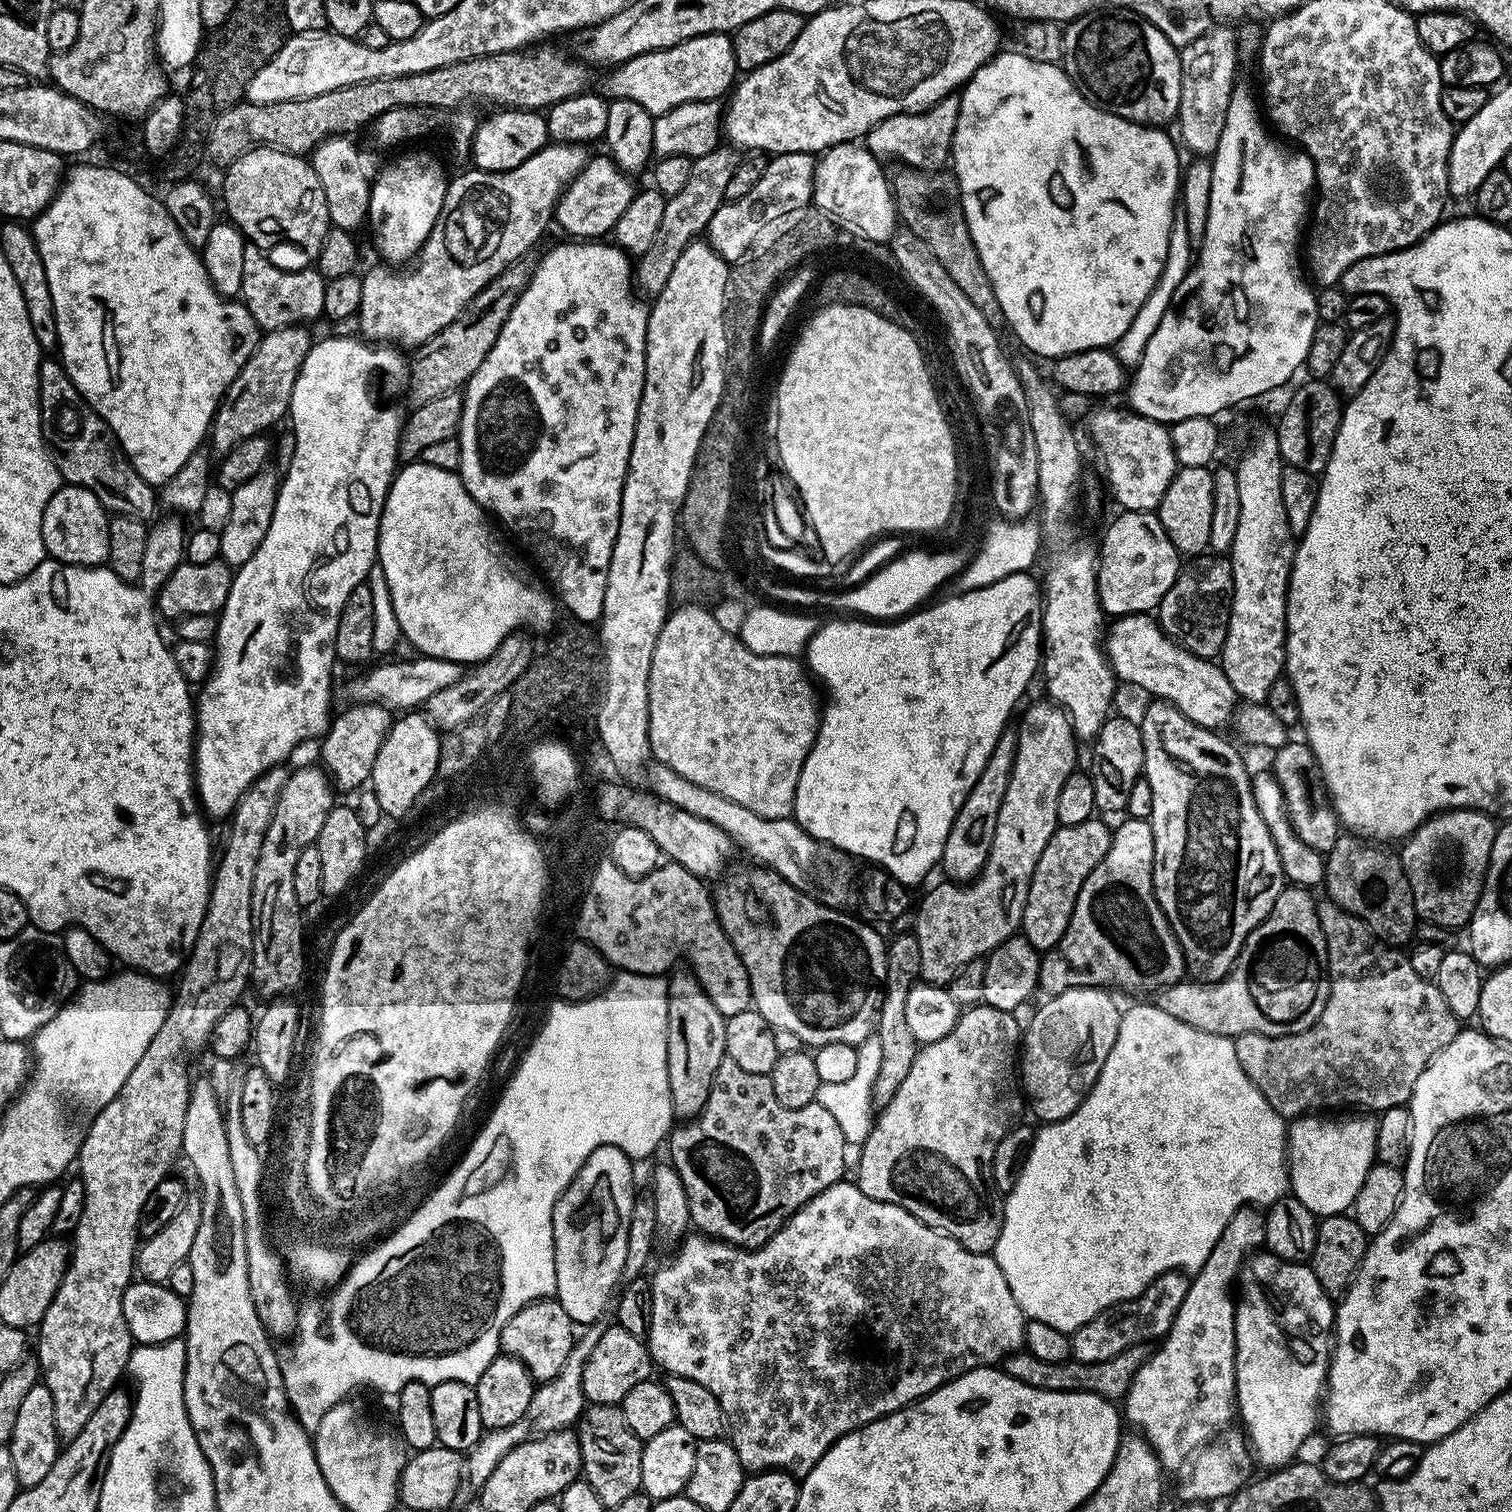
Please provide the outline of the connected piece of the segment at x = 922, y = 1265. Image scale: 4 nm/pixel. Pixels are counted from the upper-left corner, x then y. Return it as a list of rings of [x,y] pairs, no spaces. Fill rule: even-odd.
[[[855,1182],[832,1184],[807,1200],[761,1248],[737,1248],[724,1240],[714,1240],[703,1234],[688,1234],[673,1252],[676,1253],[650,1276],[654,1314],[650,1314],[650,1330],[646,1337],[648,1353],[659,1367],[661,1364],[665,1368],[665,1373],[694,1378],[694,1382],[706,1386],[706,1390],[710,1390],[710,1394],[718,1398],[730,1429],[730,1443],[742,1466],[752,1474],[779,1470],[803,1478],[819,1462],[822,1454],[830,1450],[832,1444],[854,1429],[881,1420],[891,1412],[897,1412],[899,1408],[915,1404],[943,1384],[957,1380],[970,1370],[999,1365],[1007,1356],[1024,1348],[1026,1317],[1018,1302],[1014,1302],[1014,1294],[995,1255],[966,1250],[955,1238],[938,1228],[926,1226],[918,1218],[914,1218],[914,1214],[902,1210],[902,1206],[878,1202],[862,1194]],[[859,1324],[864,1324],[865,1338],[872,1340],[872,1368],[860,1360],[852,1360],[848,1352],[836,1352],[836,1336],[850,1335],[852,1328]]]

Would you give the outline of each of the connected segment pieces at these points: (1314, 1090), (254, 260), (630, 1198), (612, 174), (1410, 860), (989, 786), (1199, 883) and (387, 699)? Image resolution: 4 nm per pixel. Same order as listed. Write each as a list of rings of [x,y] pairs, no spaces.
[[[1319,901],[1317,903],[1317,912],[1319,924],[1322,926],[1322,934],[1326,938],[1326,950],[1328,951],[1328,1001],[1322,1010],[1322,1014],[1314,1022],[1314,1026],[1310,1026],[1293,1036],[1267,1036],[1266,1034],[1251,1032],[1250,1034],[1235,1037],[1238,1066],[1242,1066],[1242,1070],[1246,1070],[1246,1078],[1250,1078],[1250,1082],[1254,1082],[1254,1086],[1258,1086],[1258,1090],[1262,1090],[1262,1098],[1266,1098],[1266,1102],[1270,1102],[1270,1106],[1274,1106],[1276,1113],[1285,1118],[1295,1118],[1315,1113],[1317,1110],[1323,1109],[1320,1107],[1323,1106],[1324,1100],[1332,1108],[1338,1107],[1339,1104],[1345,1104],[1348,1107],[1345,1109],[1363,1110],[1368,1114],[1379,1114],[1388,1108],[1405,1107],[1412,1099],[1413,1087],[1417,1084],[1422,1070],[1437,1053],[1457,1037],[1457,1034],[1462,1030],[1461,1021],[1450,1010],[1446,998],[1443,997],[1436,984],[1416,973],[1414,966],[1410,966],[1408,956],[1405,953],[1400,953],[1403,951],[1399,947],[1385,944],[1384,941],[1379,940],[1360,919],[1349,914],[1348,911],[1342,910],[1332,901]]]
[[[248,242],[243,255],[242,284],[239,299],[248,307],[257,329],[273,332],[279,328],[294,328],[307,325],[307,320],[321,319],[324,316],[325,279],[315,267],[300,268],[291,272],[279,268],[255,244]]]
[[[598,1146],[568,1183],[552,1211],[555,1299],[570,1314],[573,1325],[597,1323],[624,1275],[630,1214],[638,1199],[632,1185],[632,1167],[633,1161],[618,1146]]]
[[[593,155],[584,169],[560,193],[560,199],[556,202],[555,223],[560,223],[572,235],[569,237],[607,237],[604,235],[607,232],[609,235],[615,229],[618,218],[622,218],[622,214],[626,214],[626,206],[630,206],[634,195],[633,177],[623,172],[611,155],[603,155]]]
[[[1449,808],[1447,812],[1438,812],[1422,821],[1406,837],[1402,844],[1404,849],[1399,849],[1398,855],[1404,863],[1404,873],[1410,882],[1416,914],[1421,921],[1437,929],[1463,929],[1467,925],[1484,885],[1484,875],[1490,862],[1490,850],[1494,846],[1497,827],[1497,821],[1489,813],[1480,812],[1477,808]]]
[[[1006,730],[994,742],[994,750],[990,750],[990,758],[986,766],[982,766],[982,774],[978,774],[978,782],[970,790],[970,794],[964,796],[962,806],[950,826],[950,834],[946,834],[946,846],[942,846],[939,871],[944,871],[952,880],[957,880],[957,885],[964,886],[976,879],[980,872],[988,864],[988,855],[994,842],[994,830],[998,826],[998,810],[1002,810],[1002,798],[1006,798],[1006,786],[1010,786],[1010,774],[1014,770],[1014,754],[1018,750],[1018,738],[1016,732]]]
[[[1152,702],[1152,705],[1145,710],[1144,717],[1139,717],[1138,723],[1142,734],[1142,750],[1144,751],[1142,776],[1143,779],[1150,782],[1150,790],[1154,794],[1150,823],[1154,838],[1152,885],[1156,891],[1156,900],[1164,911],[1164,916],[1168,919],[1168,924],[1172,928],[1172,933],[1176,935],[1177,942],[1180,943],[1187,971],[1201,982],[1215,982],[1232,971],[1244,945],[1244,939],[1263,922],[1266,914],[1270,914],[1278,894],[1286,887],[1282,862],[1278,858],[1278,850],[1270,838],[1270,830],[1266,830],[1266,822],[1262,822],[1262,814],[1258,814],[1258,806],[1254,802],[1254,794],[1252,793],[1250,772],[1244,769],[1244,760],[1236,753],[1234,745],[1227,744],[1220,737],[1220,734],[1217,734],[1213,729],[1203,728],[1190,722],[1190,718],[1186,718],[1186,714],[1182,714],[1173,704],[1167,702]]]
[[[420,656],[418,660],[400,660],[397,664],[380,664],[377,668],[369,667],[365,676],[352,680],[348,684],[348,696],[352,704],[382,704],[391,710],[416,710],[430,697],[452,686],[465,674],[465,667],[448,659],[434,659]]]

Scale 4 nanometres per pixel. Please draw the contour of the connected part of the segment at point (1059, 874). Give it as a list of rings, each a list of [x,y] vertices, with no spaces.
[[[1099,818],[1078,822],[1078,826],[1057,827],[1055,834],[1046,842],[1038,866],[1030,878],[1030,890],[1026,894],[1026,906],[1020,919],[1022,935],[1037,952],[1049,952],[1066,934],[1068,923],[1072,921],[1074,906],[1086,878],[1106,858],[1110,850],[1113,829],[1107,828]]]

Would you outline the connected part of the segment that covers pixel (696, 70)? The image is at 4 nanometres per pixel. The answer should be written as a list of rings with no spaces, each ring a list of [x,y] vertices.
[[[711,32],[673,48],[635,56],[624,64],[615,65],[609,72],[612,73],[608,76],[607,95],[612,100],[638,102],[638,106],[651,112],[653,117],[691,100],[720,100],[738,76],[732,36],[722,32]]]

